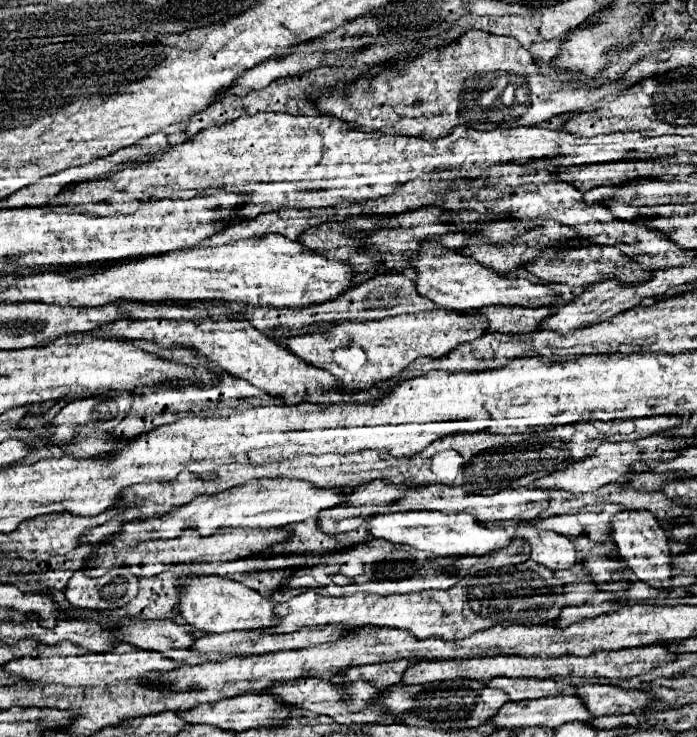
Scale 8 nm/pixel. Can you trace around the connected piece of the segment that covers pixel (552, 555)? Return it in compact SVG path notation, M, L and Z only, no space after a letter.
M520 520L514 530L530 544L530 558L550 570L564 570L576 562L572 542L556 532L540 530L536 520Z

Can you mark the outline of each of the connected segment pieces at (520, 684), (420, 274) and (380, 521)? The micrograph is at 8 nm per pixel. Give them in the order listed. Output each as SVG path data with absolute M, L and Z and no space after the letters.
M498 676L496 680L488 680L488 688L508 692L510 700L528 700L558 694L556 680L512 680L506 676Z
M426 242L418 254L412 256L412 266L416 268L416 288L422 296L428 296L430 300L438 300L438 296L444 296L444 302L448 302L444 308L456 310L456 312L468 312L478 310L490 304L500 306L552 306L560 302L560 296L550 294L550 284L536 284L528 278L506 278L498 272L484 268L478 262L468 260L466 256L458 254L456 250L450 250L446 246Z
M410 510L410 512L386 512L374 514L368 522L368 532L374 538L384 538L394 544L408 544L418 550L426 550L438 556L486 556L496 550L506 548L512 540L504 528L490 528L480 524L468 514L442 514L442 512L426 512L426 510Z

